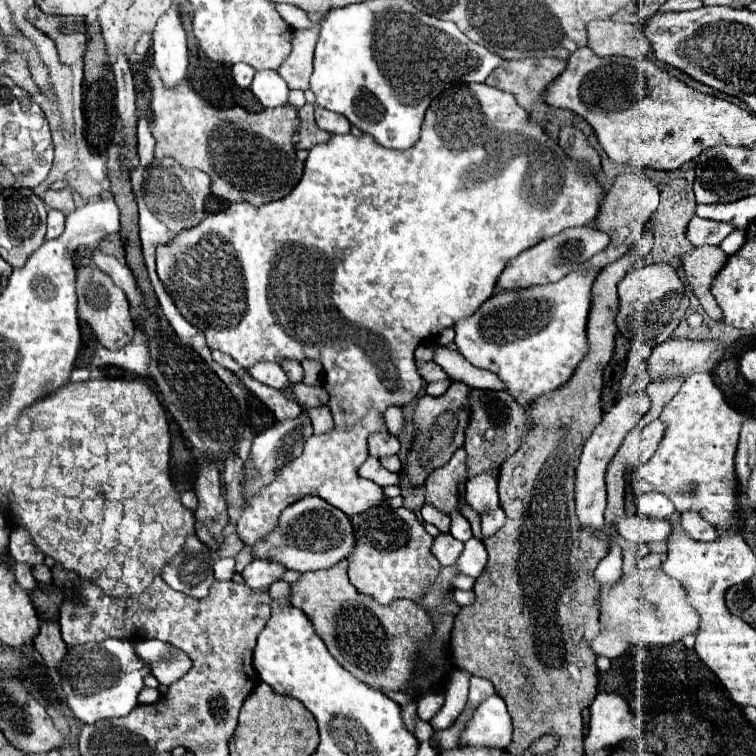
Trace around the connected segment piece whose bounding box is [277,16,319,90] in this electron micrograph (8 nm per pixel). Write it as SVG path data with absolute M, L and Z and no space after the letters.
M313 16L313 28L309 30L295 30L291 56L277 70L291 90L309 88L309 76L313 70L313 46L317 42L317 26L319 26L317 20L319 18Z

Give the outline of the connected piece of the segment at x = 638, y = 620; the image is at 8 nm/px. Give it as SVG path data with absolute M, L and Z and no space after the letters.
M661 568L639 570L621 576L611 588L601 588L597 606L605 628L627 628L627 640L631 644L671 644L681 640L685 634L697 632L697 612L685 602L685 590Z

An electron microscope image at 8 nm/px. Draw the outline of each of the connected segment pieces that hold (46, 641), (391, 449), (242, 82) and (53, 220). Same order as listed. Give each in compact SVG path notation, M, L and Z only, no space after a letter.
M41 622L41 634L33 640L33 646L47 666L59 666L67 654L67 644L61 638L57 622Z
M371 434L369 436L369 454L375 458L397 454L401 448L399 440L391 434Z
M233 64L231 74L233 74L233 78L235 78L235 82L237 82L239 88L249 88L251 80L255 76L255 70L249 68L247 64Z
M51 210L47 218L47 238L57 238L65 228L65 214L61 210Z

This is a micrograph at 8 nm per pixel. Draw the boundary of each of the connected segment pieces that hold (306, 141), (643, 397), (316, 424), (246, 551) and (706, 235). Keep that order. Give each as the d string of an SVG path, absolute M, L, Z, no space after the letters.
M301 122L297 134L293 136L293 144L297 150L311 150L313 146L327 142L331 136L325 134L325 130L321 130L315 122Z
M639 390L635 394L627 394L623 396L601 420L601 424L593 430L591 438L585 442L583 454L581 454L581 462L577 466L577 480L575 480L575 504L577 504L577 518L583 526L591 526L597 532L607 534L609 528L603 522L603 510L607 504L607 492L605 492L605 472L607 466L611 462L611 458L615 456L615 452L619 450L623 438L635 428L635 424L643 418L643 414L649 410L651 400L647 396L645 390Z
M327 405L311 408L309 418L311 418L314 434L323 434L333 428L334 422L331 418L331 410L327 408Z
M245 546L245 548L235 556L235 560L237 560L237 566L235 566L237 572L243 572L243 568L253 562L253 552L251 552L251 548Z
M695 216L693 222L689 222L689 242L693 246L705 246L705 244L721 244L725 236L729 236L735 230L731 222L717 222Z

